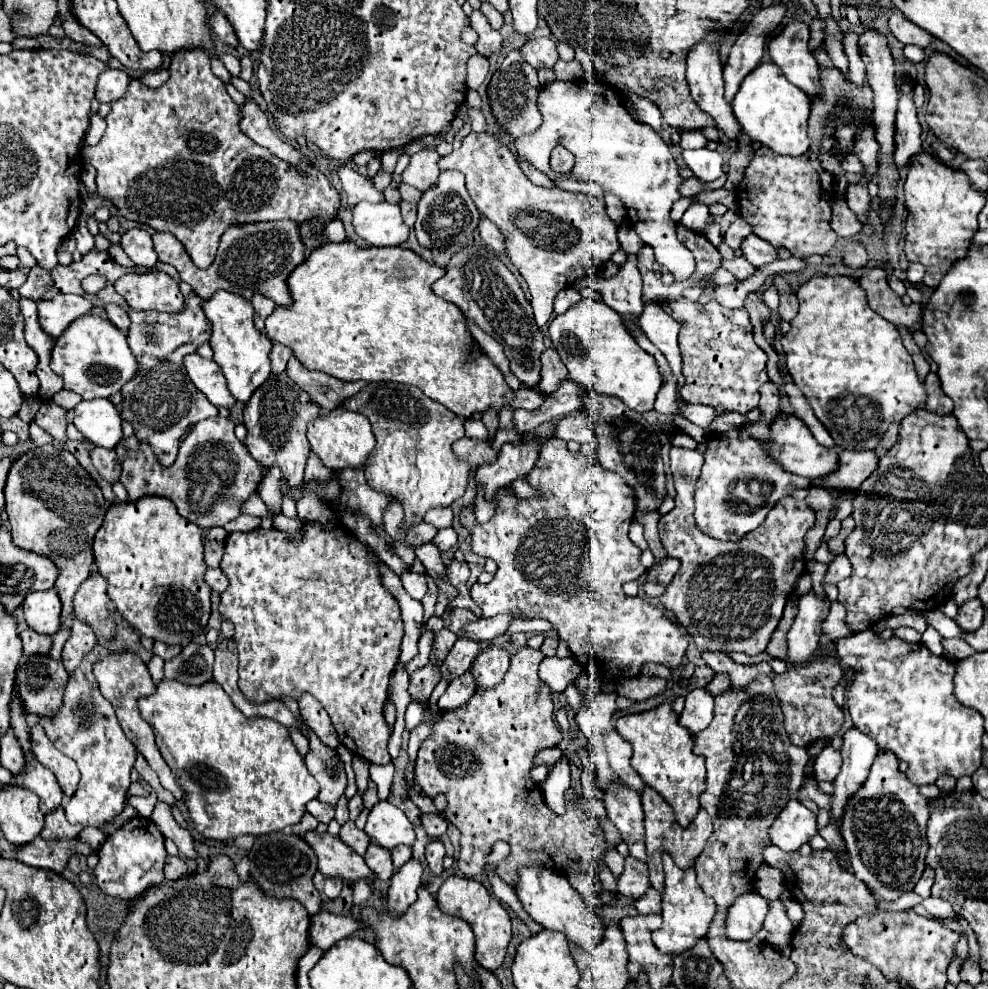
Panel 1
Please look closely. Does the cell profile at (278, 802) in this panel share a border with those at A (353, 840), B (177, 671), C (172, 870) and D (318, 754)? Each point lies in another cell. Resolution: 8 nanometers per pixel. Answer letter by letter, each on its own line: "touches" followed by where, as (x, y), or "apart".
A: apart
B: touches (186, 683)
C: apart
D: touches (313, 776)

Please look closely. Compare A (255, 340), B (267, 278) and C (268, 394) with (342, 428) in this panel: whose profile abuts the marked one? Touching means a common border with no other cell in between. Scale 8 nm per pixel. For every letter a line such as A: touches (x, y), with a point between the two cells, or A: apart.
A: apart
B: apart
C: touches (306, 432)

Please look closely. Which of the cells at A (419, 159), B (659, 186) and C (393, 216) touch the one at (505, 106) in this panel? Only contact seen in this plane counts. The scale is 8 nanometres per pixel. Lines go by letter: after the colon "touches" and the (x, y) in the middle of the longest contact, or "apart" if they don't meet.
A: apart
B: touches (540, 117)
C: apart

